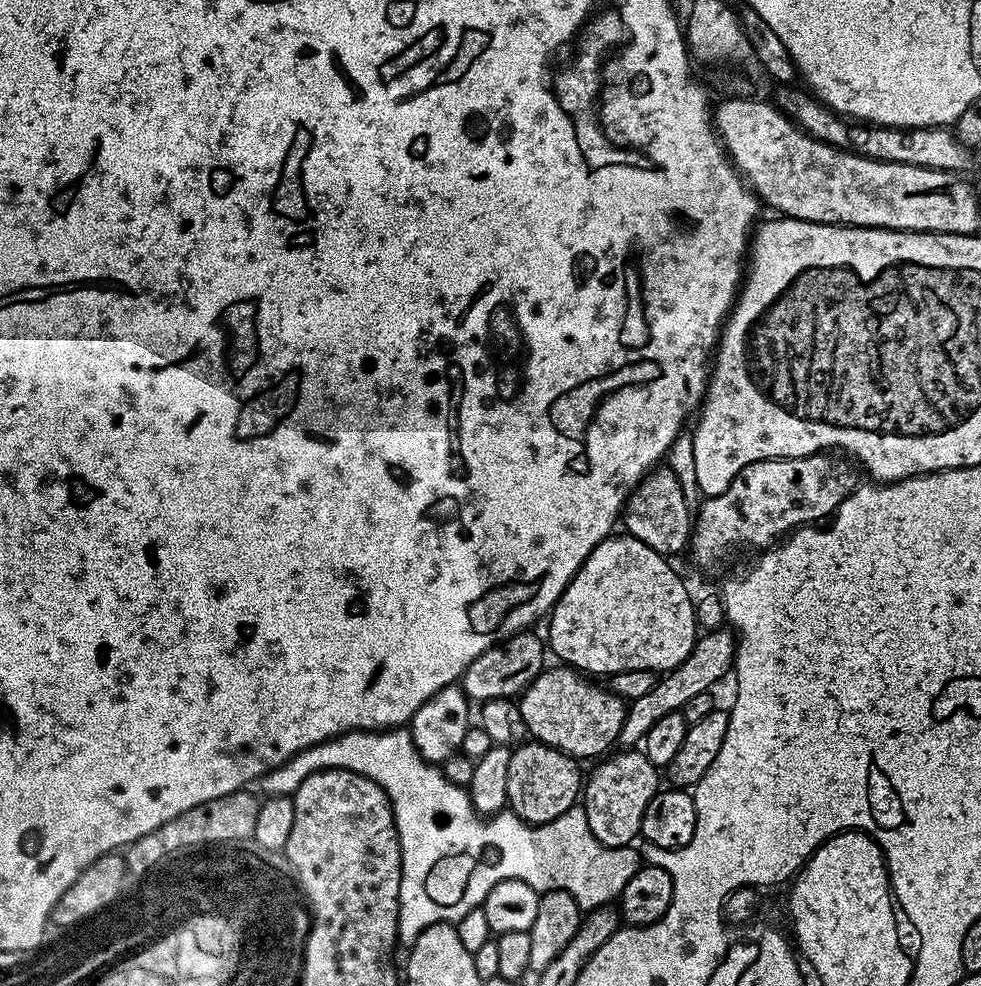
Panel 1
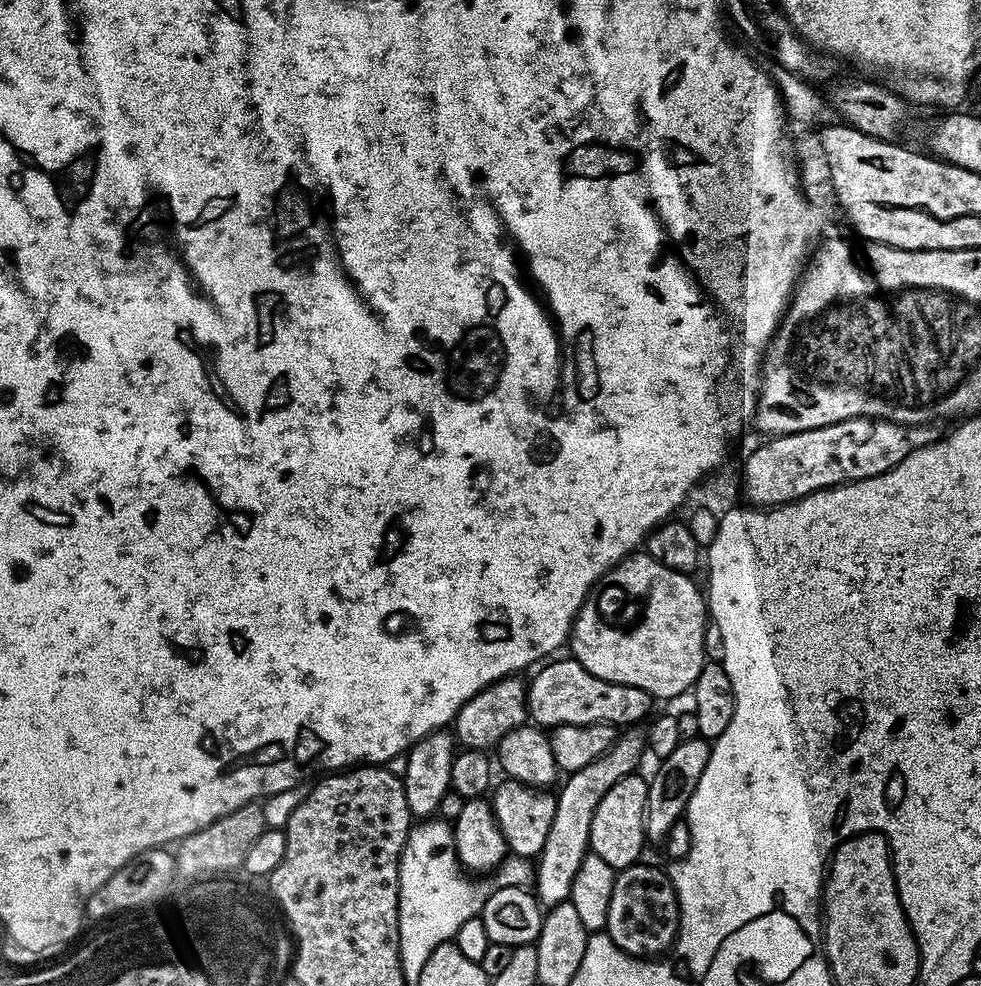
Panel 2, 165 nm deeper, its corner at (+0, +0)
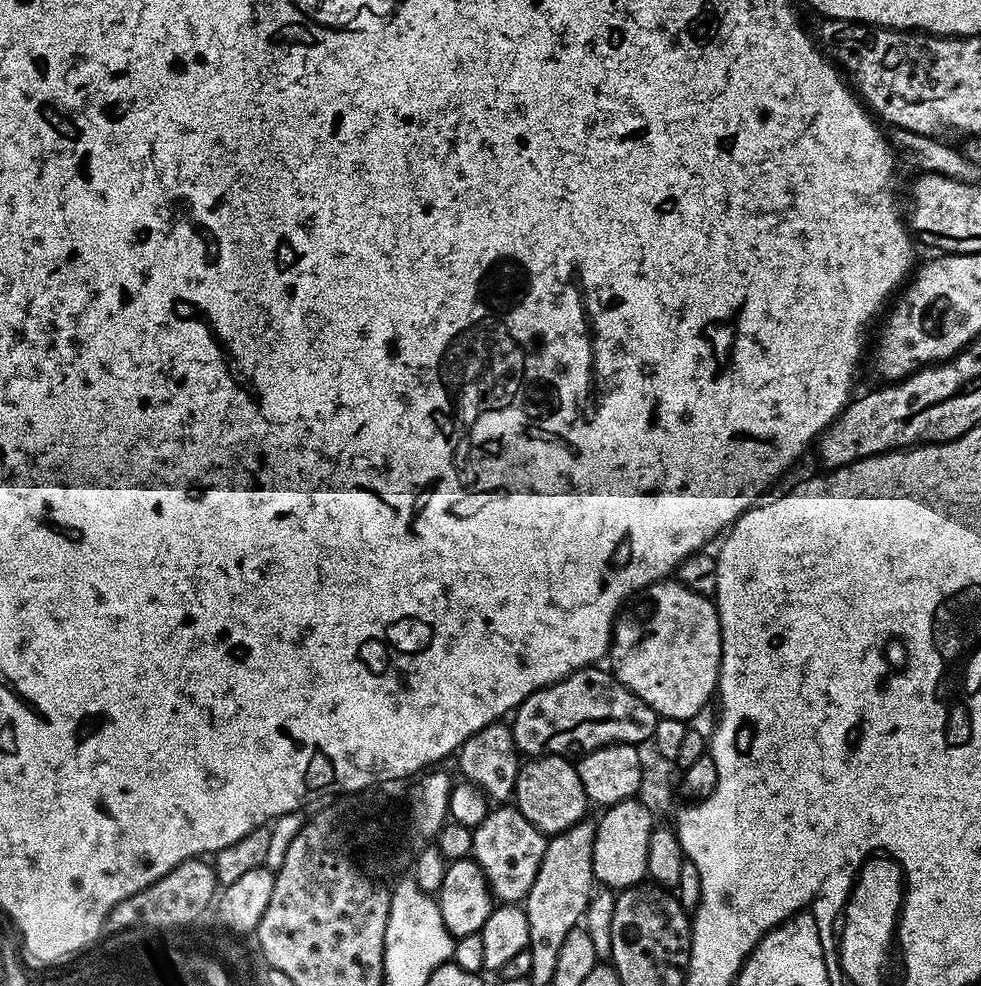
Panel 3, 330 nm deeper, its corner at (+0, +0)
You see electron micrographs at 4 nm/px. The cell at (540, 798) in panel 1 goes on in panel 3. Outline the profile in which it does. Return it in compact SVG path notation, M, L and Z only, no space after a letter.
M496 806L489 811L488 817L477 828L472 829L471 859L476 860L486 874L488 888L497 901L520 902L525 899L534 884L547 844L545 833L539 832L515 806Z

